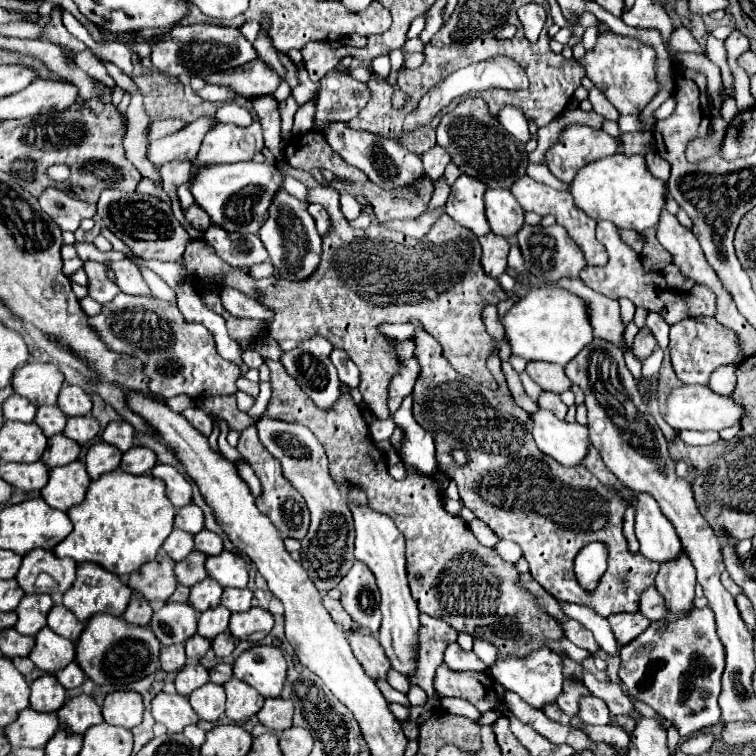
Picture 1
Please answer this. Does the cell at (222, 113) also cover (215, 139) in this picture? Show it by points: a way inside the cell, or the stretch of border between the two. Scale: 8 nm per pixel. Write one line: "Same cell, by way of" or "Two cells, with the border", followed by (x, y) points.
Two cells, with the border (215, 121), (237, 124), (241, 127), (248, 127), (249, 125), (252, 125), (254, 116)

